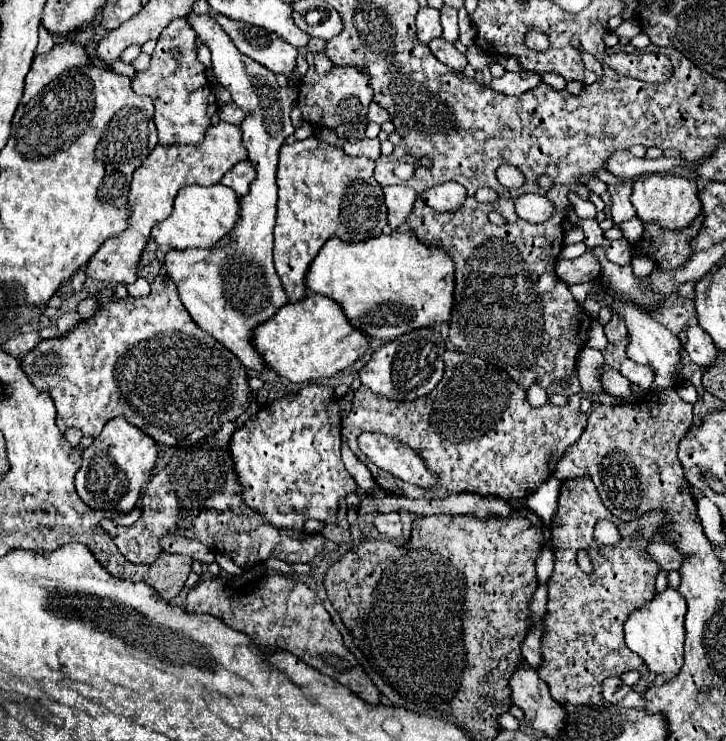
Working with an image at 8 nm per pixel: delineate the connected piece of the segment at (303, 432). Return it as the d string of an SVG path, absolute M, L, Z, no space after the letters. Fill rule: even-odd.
M311 384L311 386L305 386L301 388L295 396L291 398L279 398L279 400L273 400L269 404L265 404L259 412L255 412L243 428L237 428L231 436L231 442L229 442L229 454L233 458L233 464L235 464L235 472L237 472L237 480L241 484L241 498L245 500L245 504L253 510L257 510L259 514L263 514L275 528L279 530L293 530L293 532L305 532L305 522L315 518L315 520L331 520L337 516L339 508L341 508L341 500L347 498L349 494L355 494L357 492L357 484L353 480L353 476L345 470L345 464L341 460L341 408L339 408L339 398L335 396L335 390L329 388L329 386L317 386L317 384Z

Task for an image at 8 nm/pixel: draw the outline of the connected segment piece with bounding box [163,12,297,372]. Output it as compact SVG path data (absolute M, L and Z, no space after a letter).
M191 12L187 16L191 28L195 30L197 38L211 50L211 60L213 60L213 72L219 80L221 86L225 86L231 92L233 102L243 110L245 120L241 124L241 132L243 132L243 144L249 152L249 160L257 170L257 180L251 182L251 190L247 196L241 198L241 220L239 224L233 228L233 232L229 232L227 236L223 236L213 248L209 250L171 250L165 256L165 268L169 272L169 276L175 280L181 302L185 304L187 312L191 314L191 318L209 334L213 334L221 344L225 344L225 348L229 348L247 368L251 370L265 370L267 364L265 360L261 360L261 354L257 354L257 350L253 348L253 332L259 324L267 322L281 306L285 306L289 302L281 280L273 268L273 226L275 226L275 206L277 206L277 184L275 184L275 172L277 172L277 154L279 148L283 146L283 140L287 136L291 136L295 132L293 124L291 124L291 110L297 102L295 98L295 88L293 86L285 86L281 88L275 80L275 74L269 72L265 66L257 64L255 60L249 60L247 56L241 56L241 52L237 52L237 48L233 48L233 42L229 40L229 36L225 36L225 32L221 32L221 28L217 28L217 22L213 20L211 14L197 14Z

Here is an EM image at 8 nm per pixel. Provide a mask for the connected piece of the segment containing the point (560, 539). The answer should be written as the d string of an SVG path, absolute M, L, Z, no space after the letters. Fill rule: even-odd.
M577 476L569 478L561 484L561 494L559 494L559 508L551 524L551 542L553 542L553 554L555 554L555 570L553 576L547 582L547 612L543 616L543 638L541 638L541 666L537 668L537 674L541 680L547 682L549 692L555 702L559 704L597 704L601 696L601 682L609 676L621 676L627 670L641 670L645 662L627 648L623 642L623 622L627 620L629 612L645 604L655 596L655 576L659 572L659 564L655 560L649 560L649 552L645 548L649 542L653 542L655 532L659 532L661 524L665 524L665 512L647 512L645 516L623 522L617 520L605 504L601 504L601 496L589 480L589 476ZM599 520L611 520L617 524L621 542L615 546L603 546L595 540L593 530ZM633 530L641 532L641 540L631 540ZM579 550L589 550L589 558L593 564L593 572L585 574L579 564L577 564L577 552Z

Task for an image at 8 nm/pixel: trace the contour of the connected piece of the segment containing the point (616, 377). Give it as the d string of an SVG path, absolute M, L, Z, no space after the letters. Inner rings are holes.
M609 366L603 368L603 388L605 388L605 392L609 392L613 396L621 396L621 398L627 398L631 394L629 378L625 378L617 370L611 370Z

